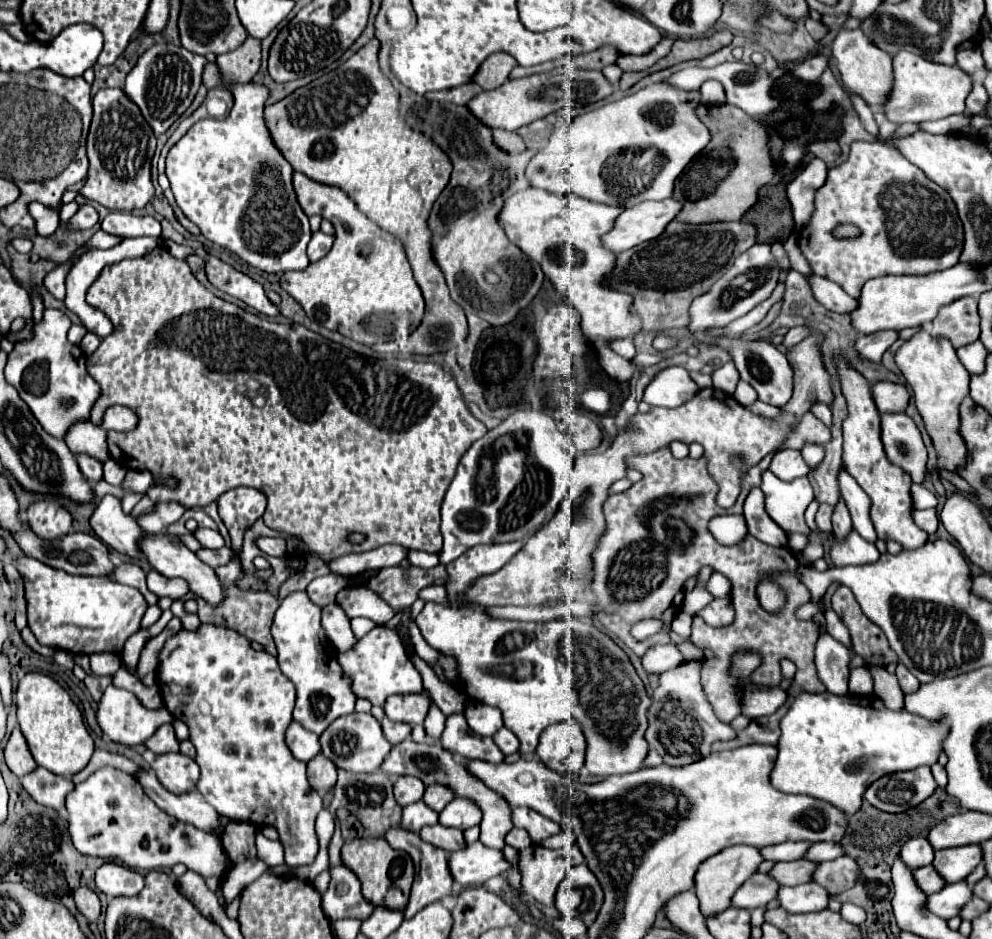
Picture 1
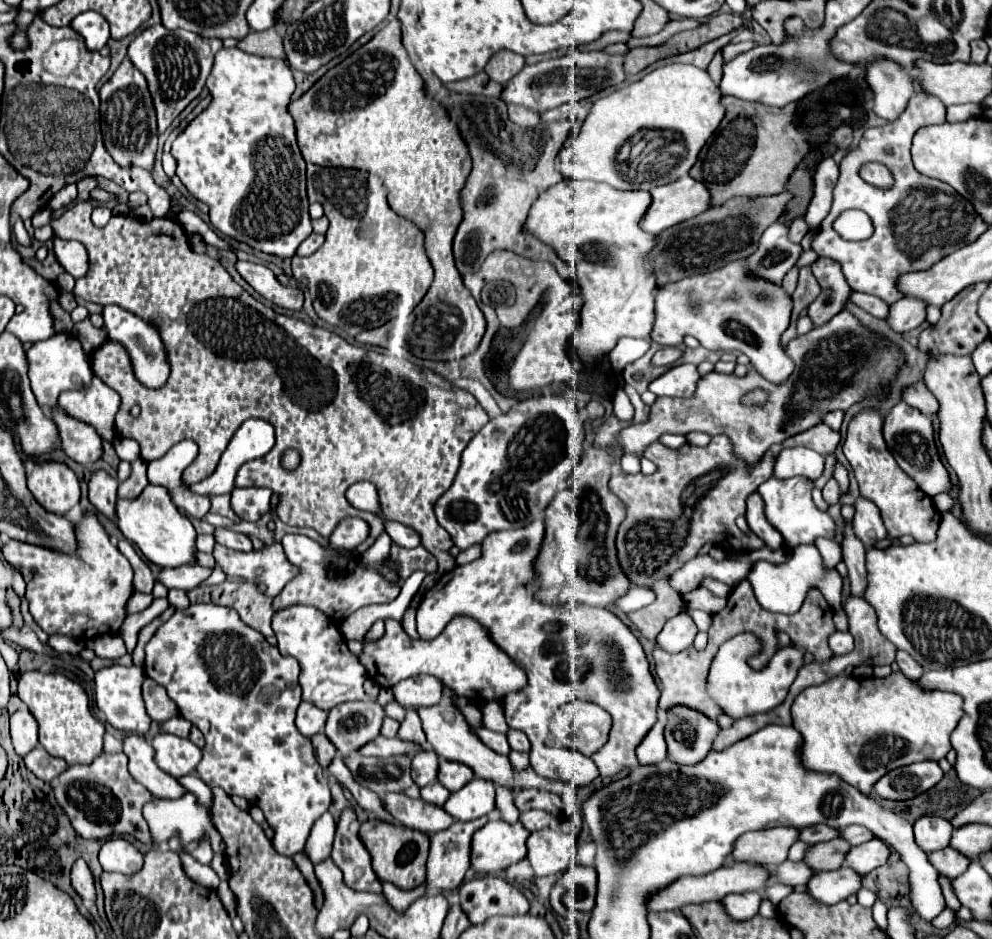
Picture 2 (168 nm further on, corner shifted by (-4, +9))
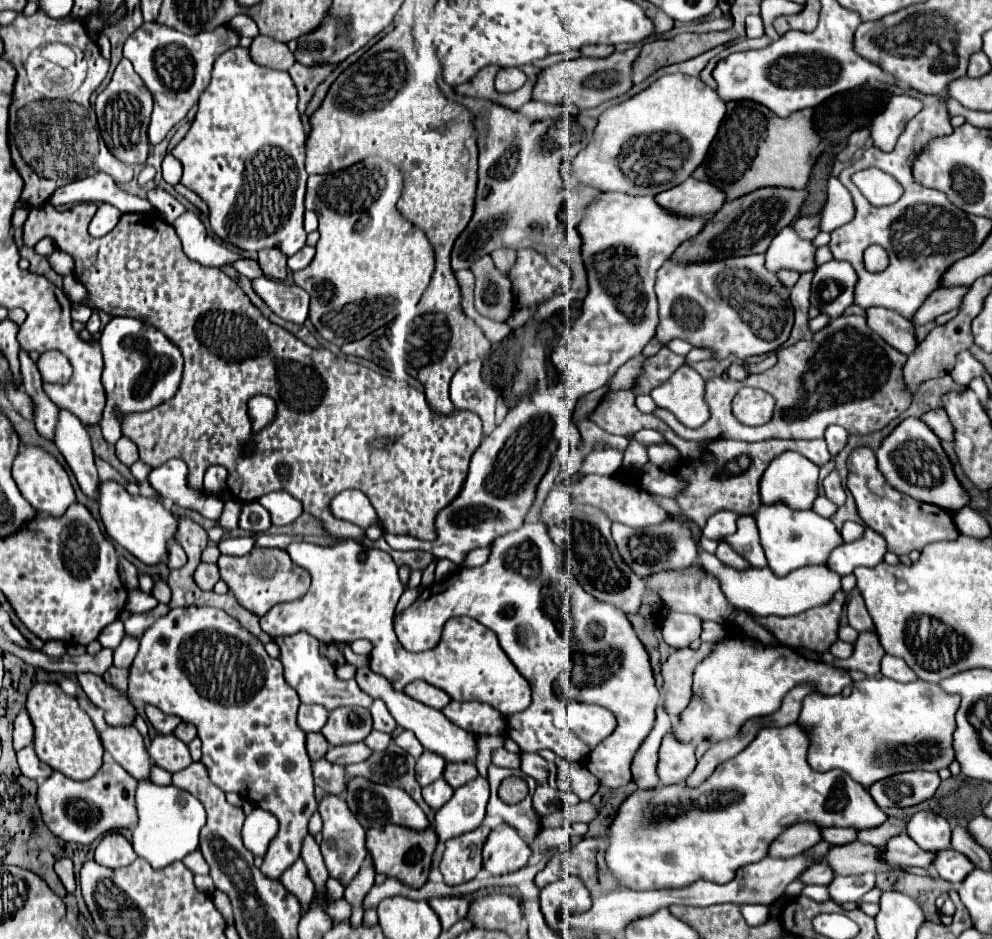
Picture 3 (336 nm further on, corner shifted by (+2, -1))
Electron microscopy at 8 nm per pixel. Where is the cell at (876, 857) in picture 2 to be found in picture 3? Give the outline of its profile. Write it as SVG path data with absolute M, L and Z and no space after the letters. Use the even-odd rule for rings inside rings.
M906 833L892 837L880 851L882 863L888 863L890 867L900 867L900 869L908 869L908 867L930 869L932 859L934 855L928 855L928 851L920 851L920 847L916 847L916 843Z

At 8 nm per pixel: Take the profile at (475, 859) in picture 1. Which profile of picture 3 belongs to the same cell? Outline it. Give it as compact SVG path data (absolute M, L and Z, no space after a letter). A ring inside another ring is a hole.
M502 823L494 831L490 831L482 847L482 867L490 875L518 871L526 865L528 857L528 843L516 833L514 827L508 827L508 823Z

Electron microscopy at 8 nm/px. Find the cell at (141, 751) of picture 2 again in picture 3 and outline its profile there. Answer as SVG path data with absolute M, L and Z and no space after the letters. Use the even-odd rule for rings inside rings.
M108 727L102 733L102 743L114 761L118 761L136 781L150 779L152 761L136 727Z

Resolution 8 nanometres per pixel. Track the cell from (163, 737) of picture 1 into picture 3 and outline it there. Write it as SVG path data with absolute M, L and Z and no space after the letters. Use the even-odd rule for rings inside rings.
M180 723L180 725L174 729L174 735L176 735L180 741L190 743L190 741L196 737L196 729L194 729L192 725L188 725L188 723Z

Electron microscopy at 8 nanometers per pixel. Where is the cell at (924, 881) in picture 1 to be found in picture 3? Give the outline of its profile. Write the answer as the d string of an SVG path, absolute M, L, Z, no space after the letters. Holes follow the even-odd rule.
M954 849L940 851L940 855L934 857L932 865L934 865L936 873L950 883L960 883L974 869L972 861L966 855L960 855L958 851L954 851Z

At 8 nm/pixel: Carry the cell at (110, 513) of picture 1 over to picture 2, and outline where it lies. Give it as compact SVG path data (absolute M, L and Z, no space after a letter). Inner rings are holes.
M94 471L90 475L88 481L88 497L90 503L104 513L108 519L116 519L114 515L114 507L116 507L116 489L118 489L118 481L114 477L110 477L106 471Z

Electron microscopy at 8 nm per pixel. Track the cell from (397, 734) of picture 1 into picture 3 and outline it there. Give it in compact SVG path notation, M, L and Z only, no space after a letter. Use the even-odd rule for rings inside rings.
M372 731L368 735L368 739L364 739L364 743L372 749L372 751L384 751L390 743L390 735L388 733L380 733L380 731Z

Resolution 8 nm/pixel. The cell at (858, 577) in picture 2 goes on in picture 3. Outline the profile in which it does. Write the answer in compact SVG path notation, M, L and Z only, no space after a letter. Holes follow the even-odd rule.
M858 587L850 593L850 601L848 601L848 623L856 629L856 631L866 631L866 629L874 629L874 623L868 615L868 609L864 605L864 599L858 591Z

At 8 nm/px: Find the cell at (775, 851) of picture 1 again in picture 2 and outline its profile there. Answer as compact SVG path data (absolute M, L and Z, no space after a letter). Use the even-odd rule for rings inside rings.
M812 825L812 827L804 827L800 831L800 841L808 843L808 845L816 845L822 841L830 841L840 837L838 829L830 829L828 825Z

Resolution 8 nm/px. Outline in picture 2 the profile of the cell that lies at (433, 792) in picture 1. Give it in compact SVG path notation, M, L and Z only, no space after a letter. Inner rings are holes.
M440 759L440 769L438 769L438 781L448 787L452 793L462 789L470 779L474 777L474 771L462 763L456 761L446 761Z

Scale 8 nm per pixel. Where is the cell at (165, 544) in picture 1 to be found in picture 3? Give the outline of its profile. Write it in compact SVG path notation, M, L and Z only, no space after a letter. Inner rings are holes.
M114 481L100 483L100 517L106 527L106 535L144 565L158 565L160 561L166 561L168 547L176 541L178 519L160 501L140 495L134 497L126 493L124 485Z

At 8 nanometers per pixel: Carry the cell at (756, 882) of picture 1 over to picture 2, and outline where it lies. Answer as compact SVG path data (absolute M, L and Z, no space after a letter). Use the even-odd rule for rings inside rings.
M784 861L782 865L776 867L776 873L772 873L770 883L780 881L786 885L804 885L806 881L810 881L812 875L814 875L814 871L810 871L804 861L800 861L800 863Z

